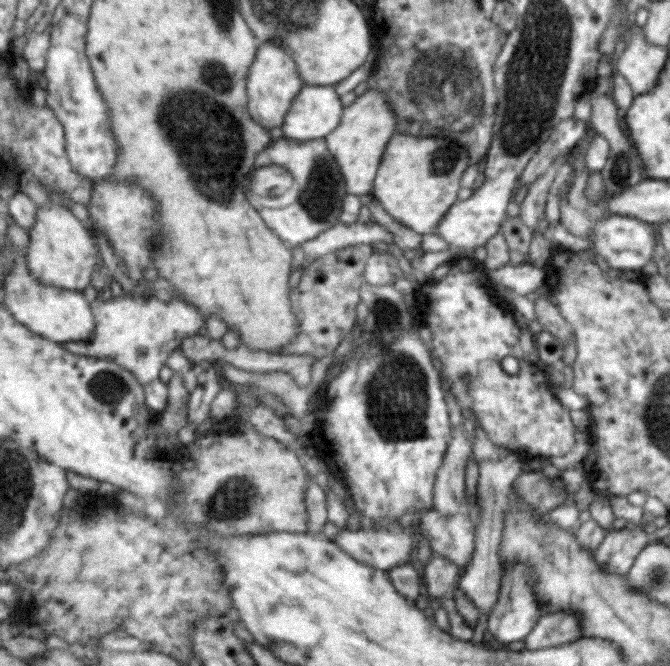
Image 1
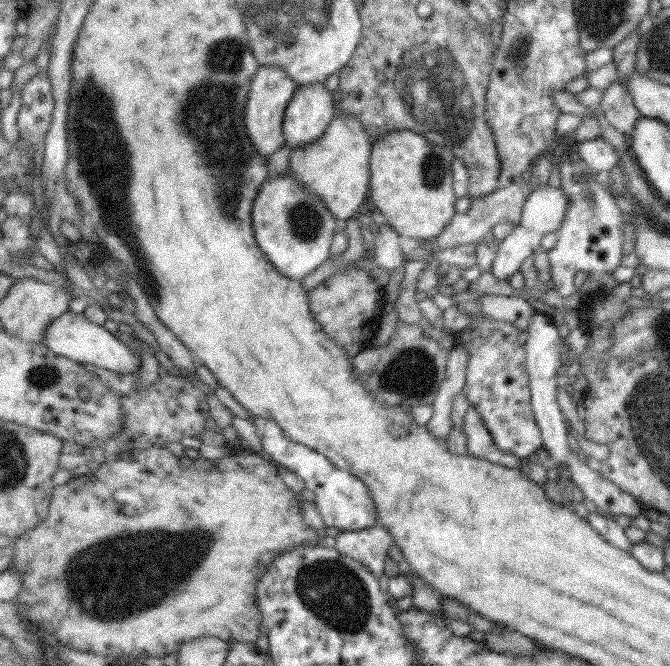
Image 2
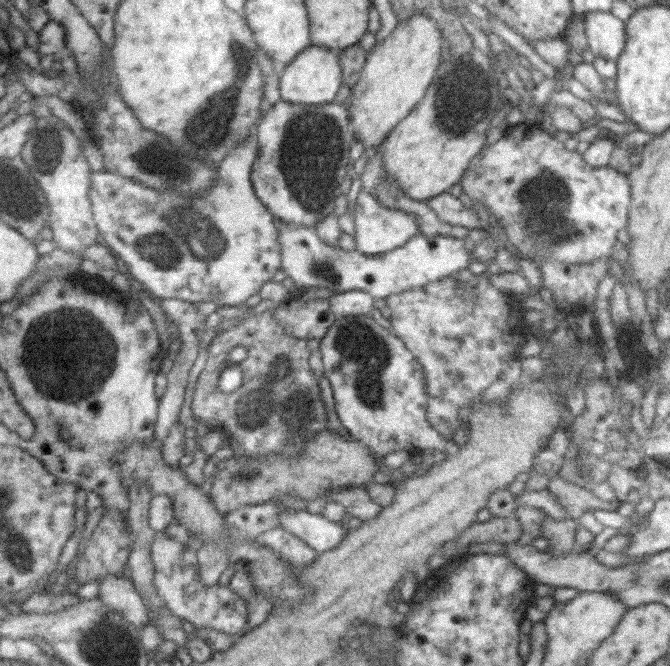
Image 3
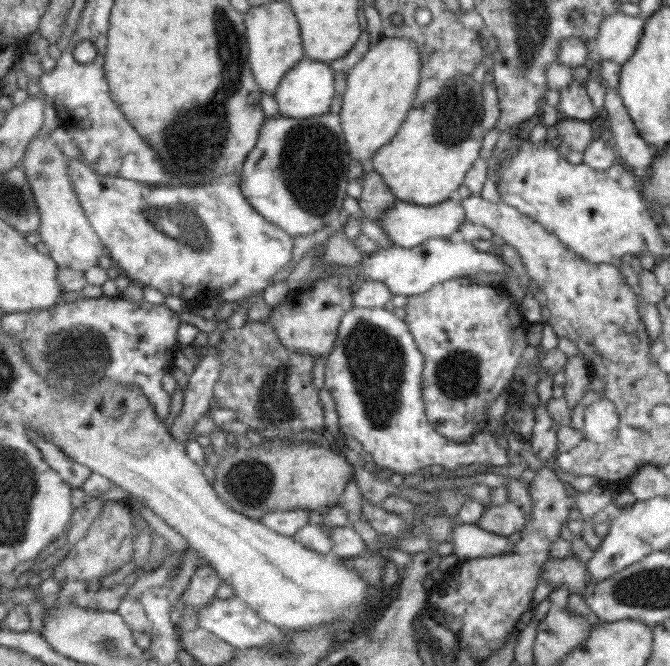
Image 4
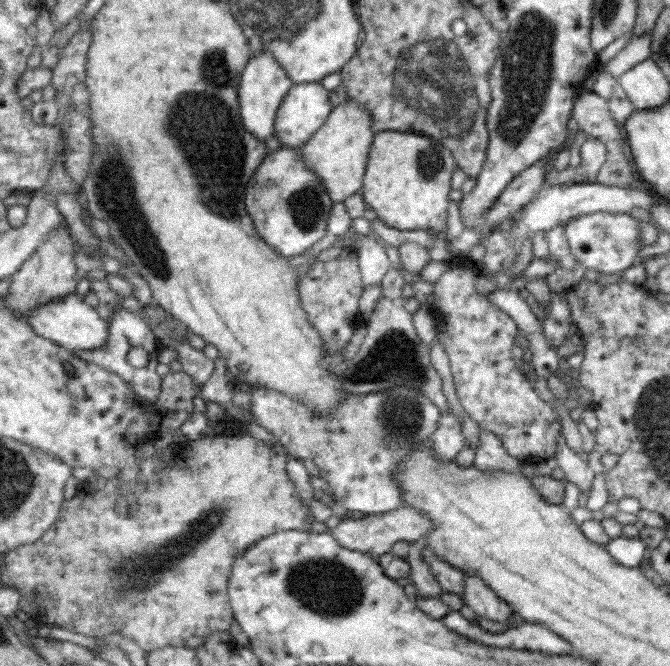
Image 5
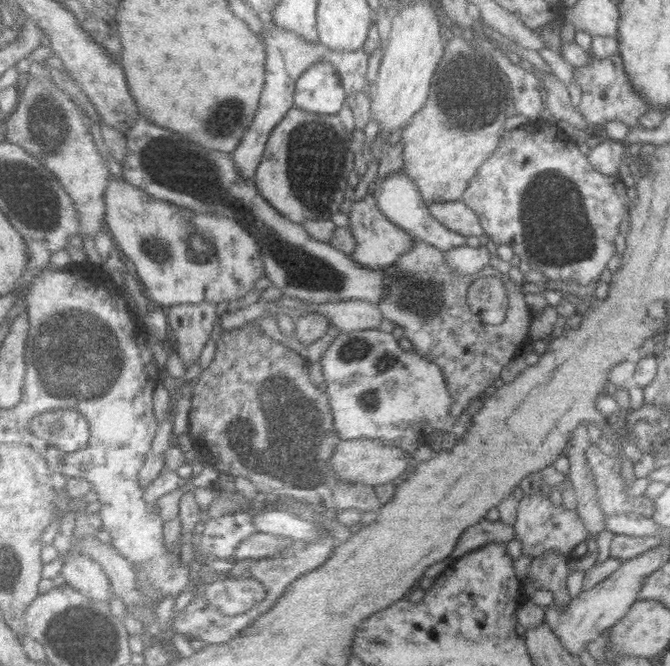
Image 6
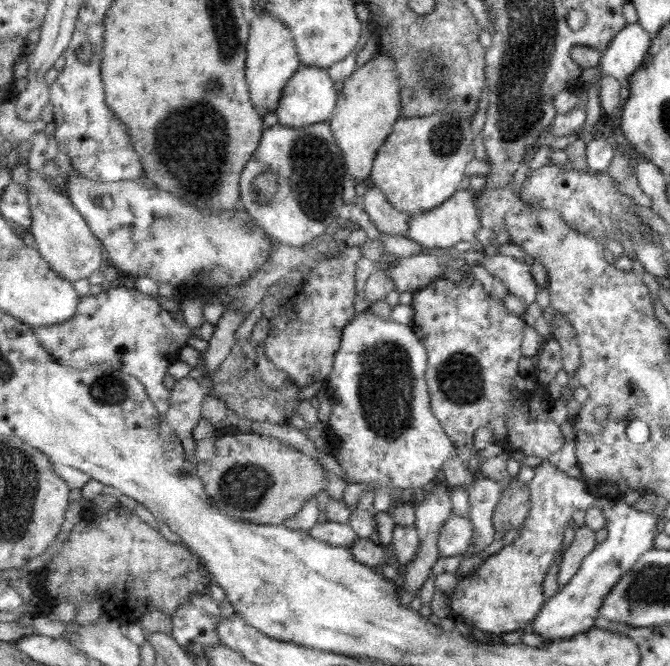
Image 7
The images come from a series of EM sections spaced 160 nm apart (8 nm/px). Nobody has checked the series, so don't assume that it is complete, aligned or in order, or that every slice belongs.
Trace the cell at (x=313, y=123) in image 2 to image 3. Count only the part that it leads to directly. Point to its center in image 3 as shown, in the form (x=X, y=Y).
(x=316, y=76)

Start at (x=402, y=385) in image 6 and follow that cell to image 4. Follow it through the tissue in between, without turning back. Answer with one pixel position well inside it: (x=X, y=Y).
(x=376, y=374)

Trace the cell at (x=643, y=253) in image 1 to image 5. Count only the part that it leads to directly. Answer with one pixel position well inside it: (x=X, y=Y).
(x=609, y=243)

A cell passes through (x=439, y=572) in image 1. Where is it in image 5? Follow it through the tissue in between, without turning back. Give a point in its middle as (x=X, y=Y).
(x=451, y=578)

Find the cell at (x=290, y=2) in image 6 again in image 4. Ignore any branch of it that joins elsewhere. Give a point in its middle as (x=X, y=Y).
(x=277, y=44)

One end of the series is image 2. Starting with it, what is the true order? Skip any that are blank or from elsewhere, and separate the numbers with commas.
2, 5, 1, 7, 4, 3, 6

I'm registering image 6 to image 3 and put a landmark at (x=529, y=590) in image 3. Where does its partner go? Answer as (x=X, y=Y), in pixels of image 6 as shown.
(x=527, y=589)

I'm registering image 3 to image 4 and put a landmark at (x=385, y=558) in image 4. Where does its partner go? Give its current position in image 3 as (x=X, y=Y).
(x=377, y=560)

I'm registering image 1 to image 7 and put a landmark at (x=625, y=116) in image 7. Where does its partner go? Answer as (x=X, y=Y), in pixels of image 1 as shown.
(x=631, y=111)

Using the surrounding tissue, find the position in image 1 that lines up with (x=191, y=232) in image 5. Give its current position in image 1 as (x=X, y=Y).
(x=196, y=222)

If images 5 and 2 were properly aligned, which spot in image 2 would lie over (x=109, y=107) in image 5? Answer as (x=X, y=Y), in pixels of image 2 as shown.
(x=104, y=102)

